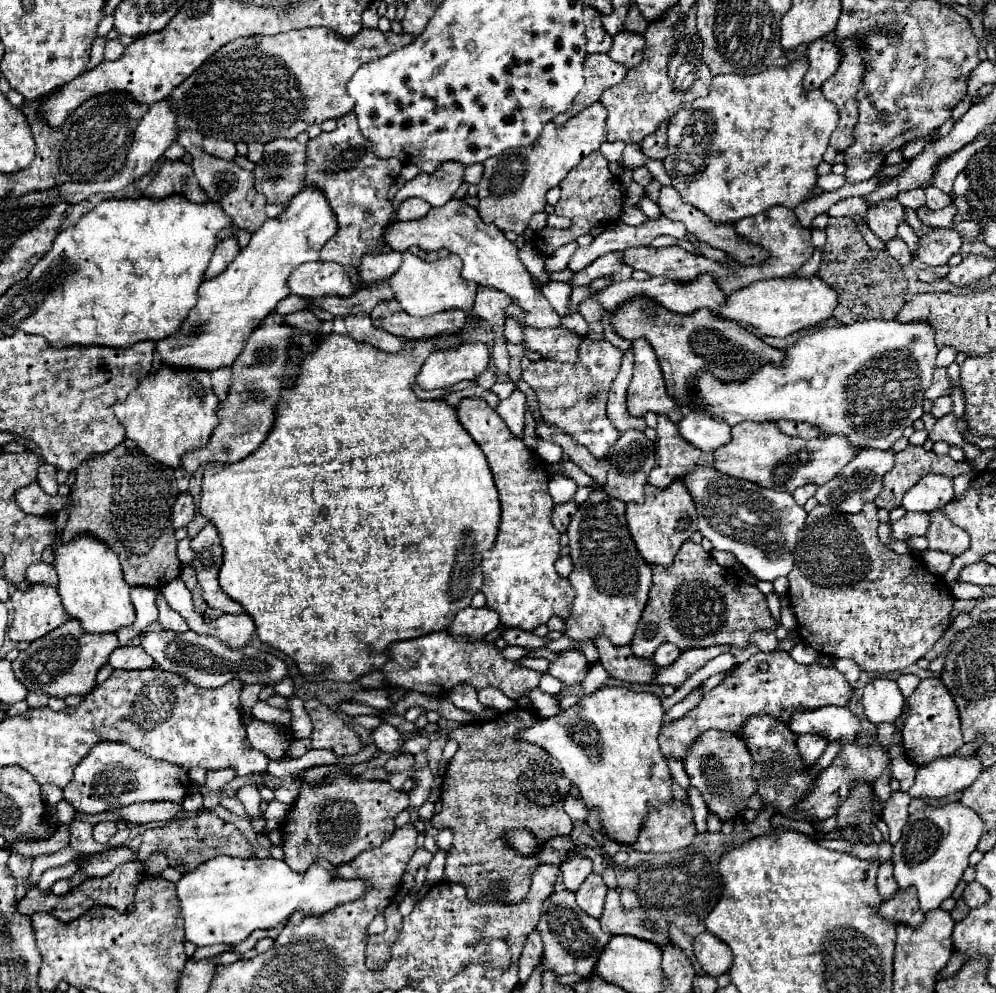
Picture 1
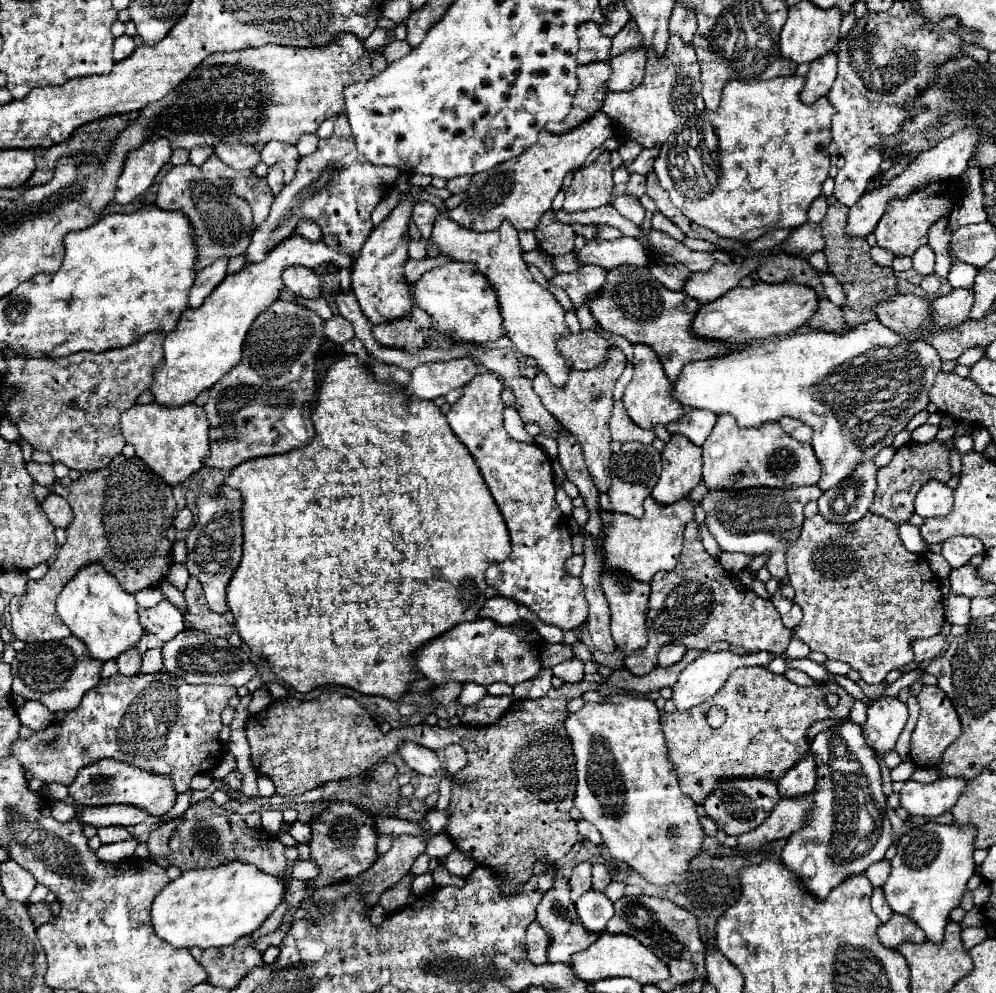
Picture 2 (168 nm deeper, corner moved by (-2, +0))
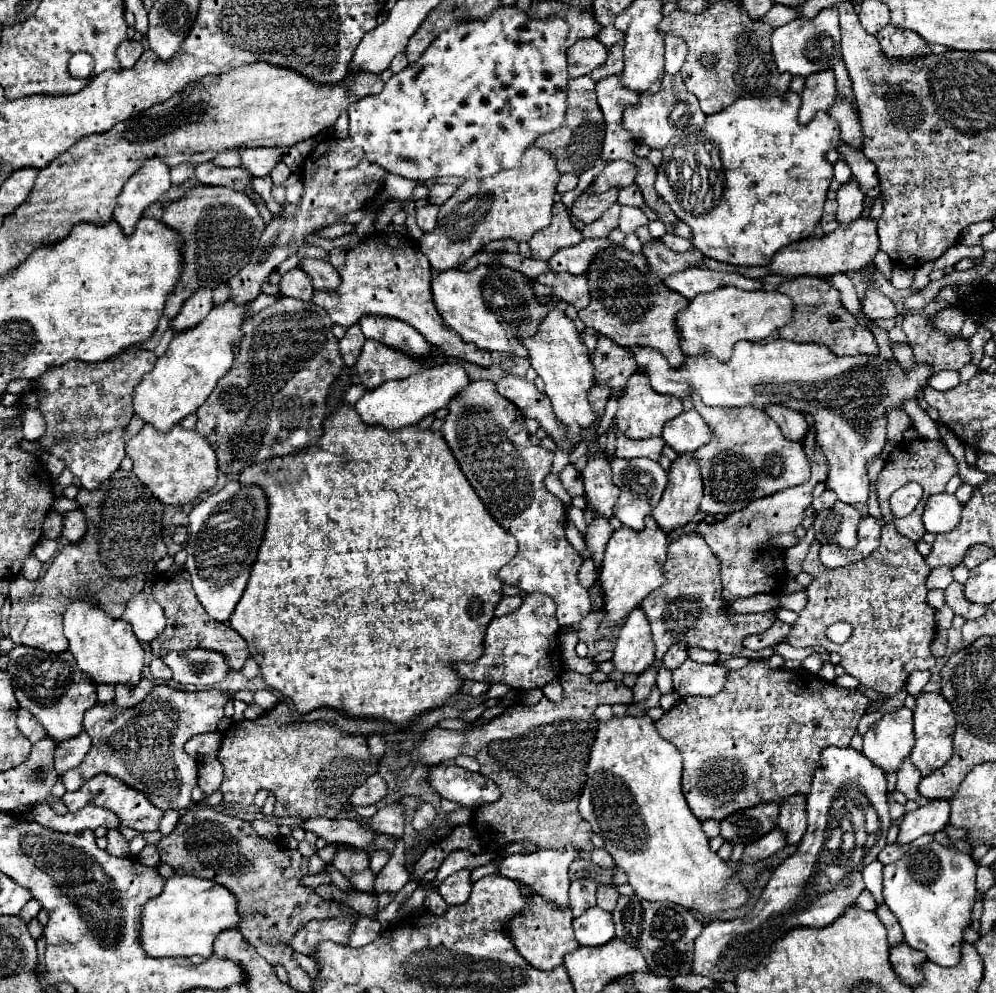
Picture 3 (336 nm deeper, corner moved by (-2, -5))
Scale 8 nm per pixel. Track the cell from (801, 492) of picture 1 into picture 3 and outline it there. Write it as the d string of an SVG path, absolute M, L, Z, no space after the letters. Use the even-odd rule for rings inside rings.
M738 341L734 345L734 353L730 361L720 363L718 359L706 359L706 357L686 357L686 363L678 369L670 367L668 361L654 349L630 349L634 353L634 359L638 363L638 371L646 373L650 377L650 385L662 393L672 397L690 397L700 395L706 405L712 407L756 407L766 409L770 405L784 405L794 411L800 411L804 415L810 415L814 419L814 441L822 449L826 461L828 461L828 477L826 477L826 489L834 491L840 501L854 505L860 509L862 517L868 515L866 501L868 501L868 465L882 453L886 445L886 413L892 409L902 409L902 401L906 397L918 397L918 389L922 385L928 385L932 373L926 369L926 365L914 365L910 371L904 371L904 367L896 359L882 359L878 357L866 357L866 355L846 355L836 357L836 353L830 353L826 345L812 345L812 343L792 343L792 341L766 341L766 343L750 343L750 341Z

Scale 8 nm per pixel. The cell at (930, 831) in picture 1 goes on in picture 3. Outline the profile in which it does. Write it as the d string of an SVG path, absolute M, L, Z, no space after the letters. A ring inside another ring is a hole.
M932 841L924 847L912 845L902 859L884 867L884 903L902 925L906 943L914 949L924 951L926 957L936 965L952 967L960 961L962 931L972 921L970 911L974 901L976 901L976 863L968 853L962 853L956 847L946 847L938 841Z

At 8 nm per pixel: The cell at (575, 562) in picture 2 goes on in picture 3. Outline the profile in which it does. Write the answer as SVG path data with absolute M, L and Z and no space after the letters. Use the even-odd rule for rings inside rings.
M584 559L582 567L580 567L580 571L578 571L578 581L580 581L580 585L586 587L586 589L592 585L592 581L594 581L594 565L592 565L590 559Z

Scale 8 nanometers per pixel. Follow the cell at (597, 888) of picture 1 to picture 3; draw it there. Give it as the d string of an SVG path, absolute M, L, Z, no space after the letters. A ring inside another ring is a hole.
M598 907L586 909L586 913L574 919L574 935L578 943L584 947L596 947L608 943L614 937L612 913L606 913Z

